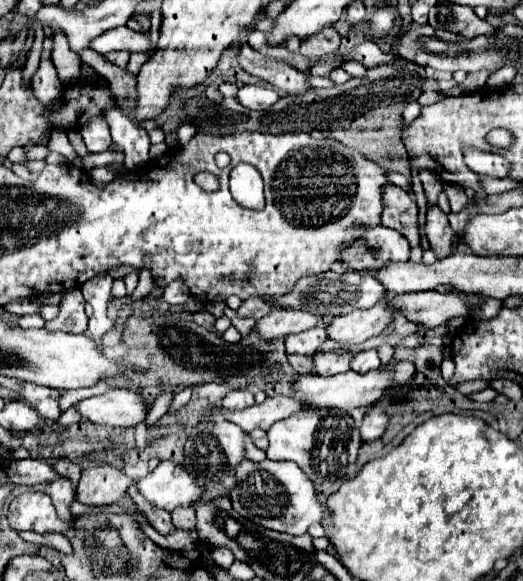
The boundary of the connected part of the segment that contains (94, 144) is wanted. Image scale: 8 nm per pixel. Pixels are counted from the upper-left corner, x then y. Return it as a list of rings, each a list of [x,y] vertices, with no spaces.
[[[99,115],[91,123],[87,123],[87,127],[81,129],[81,135],[85,139],[89,153],[101,153],[111,147],[111,133],[109,133],[109,125],[103,115]]]

